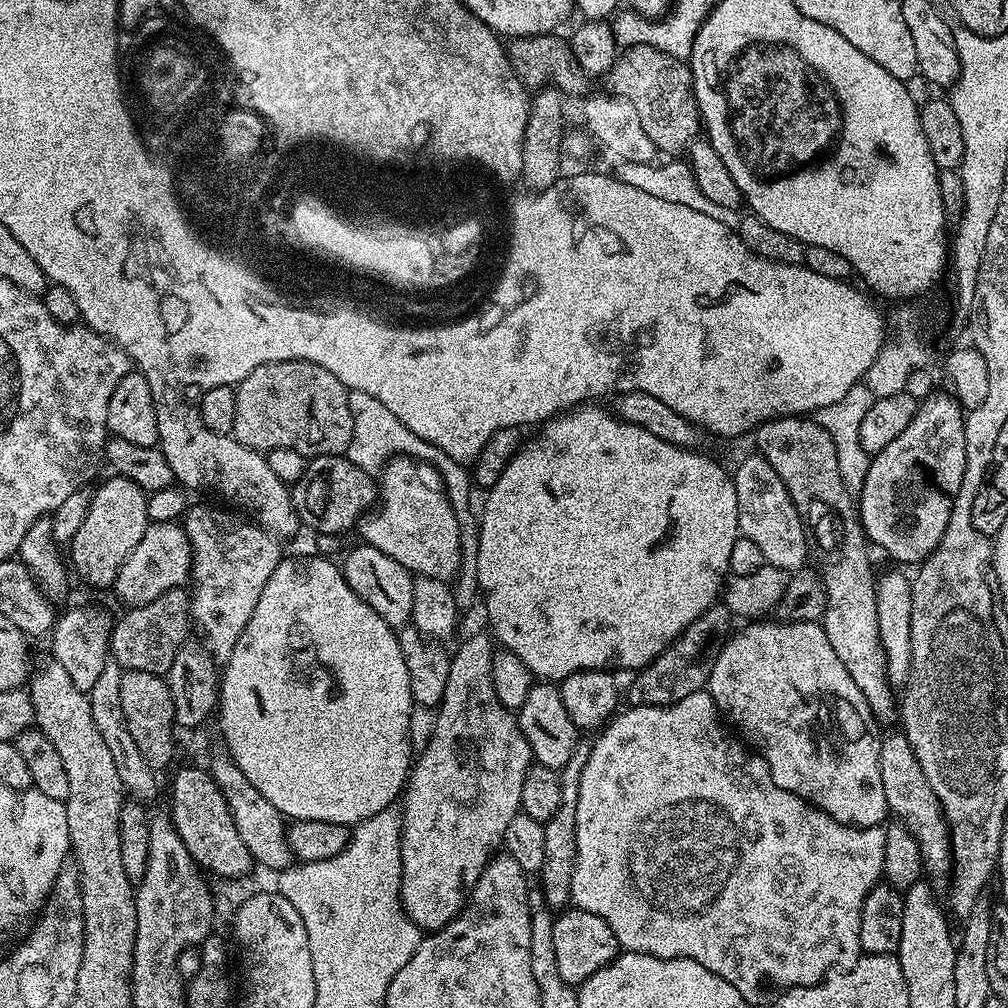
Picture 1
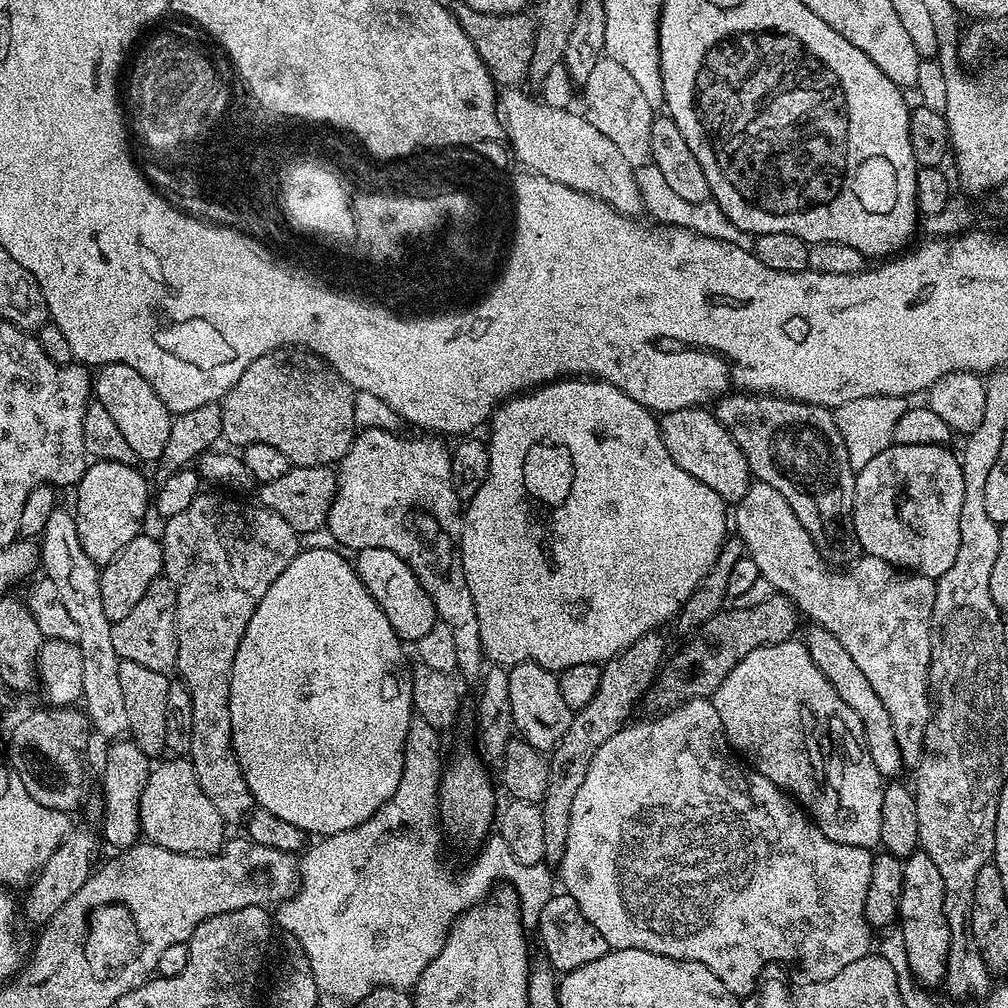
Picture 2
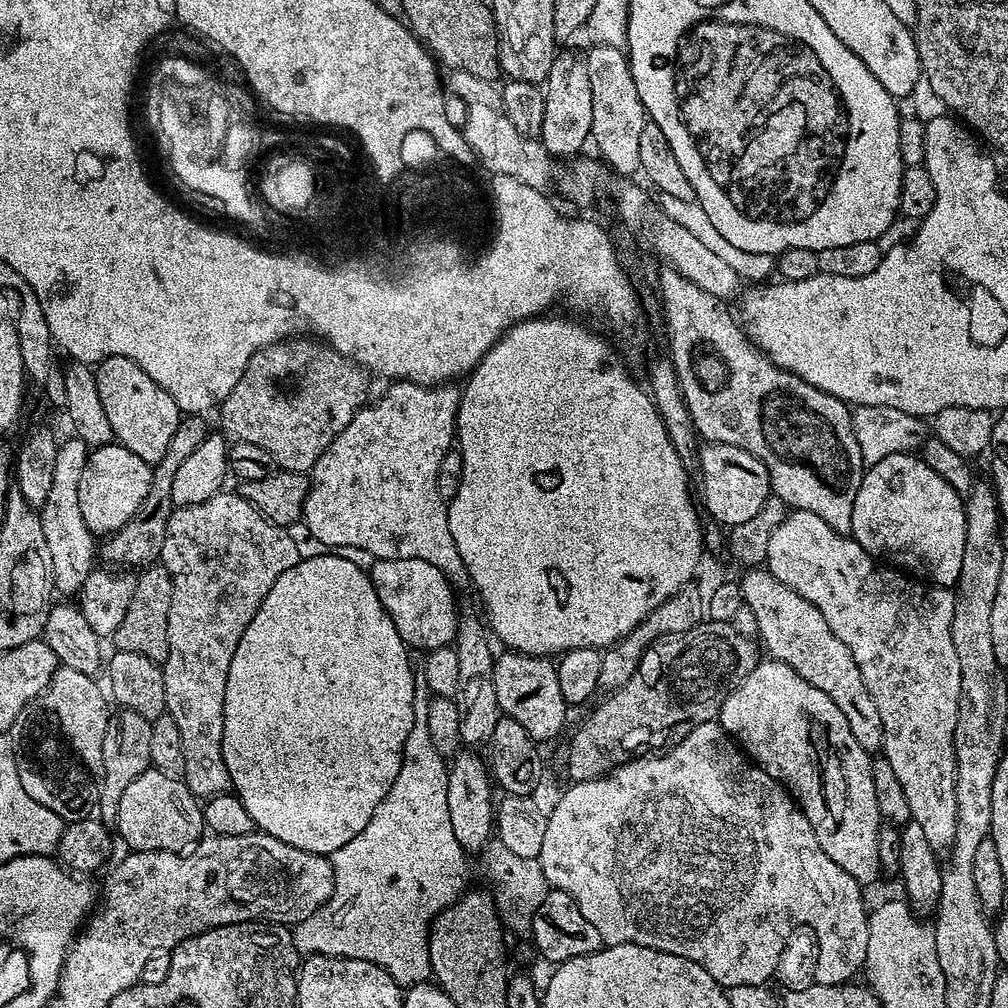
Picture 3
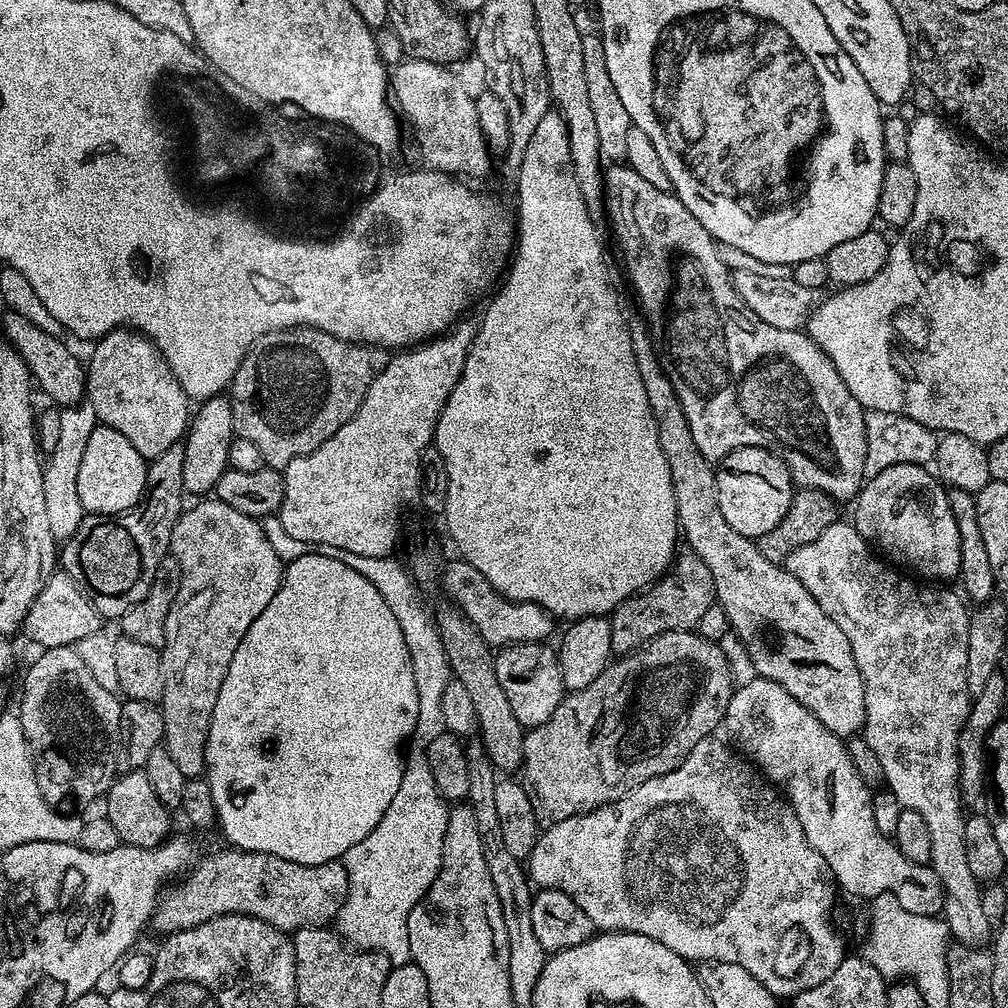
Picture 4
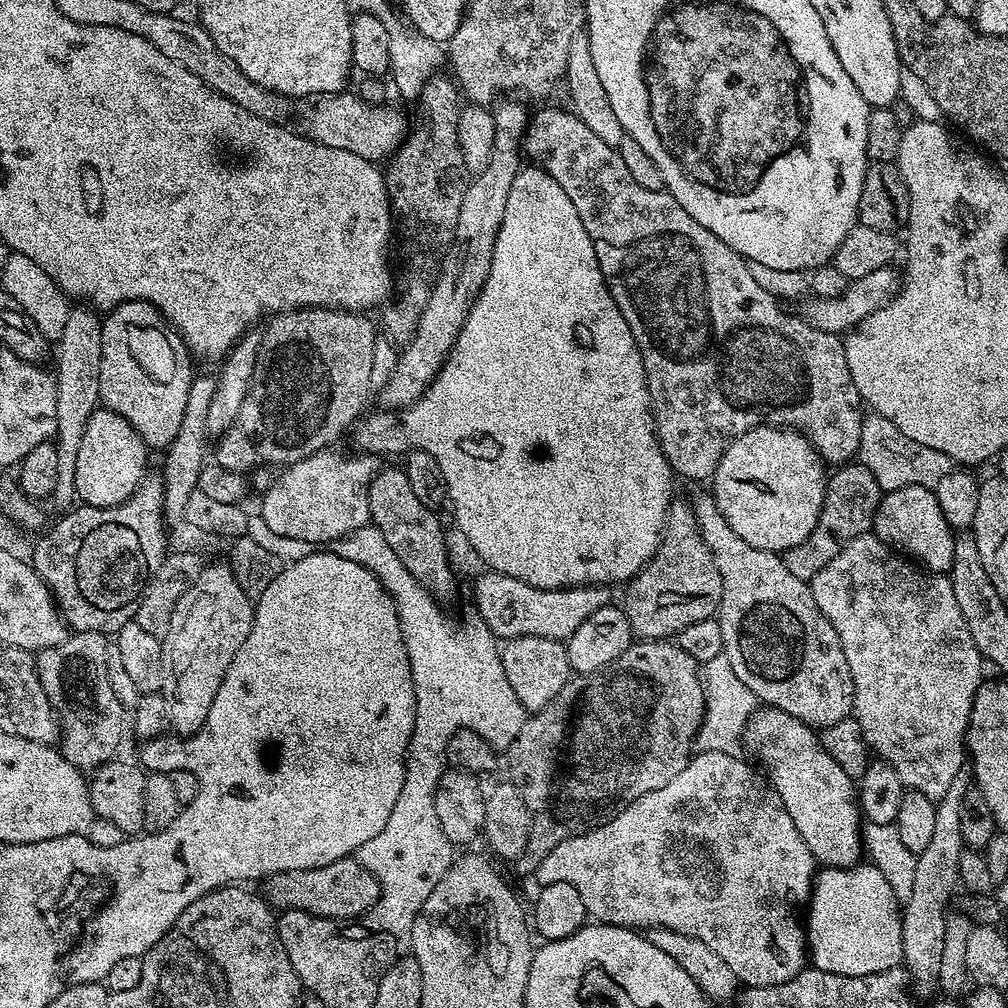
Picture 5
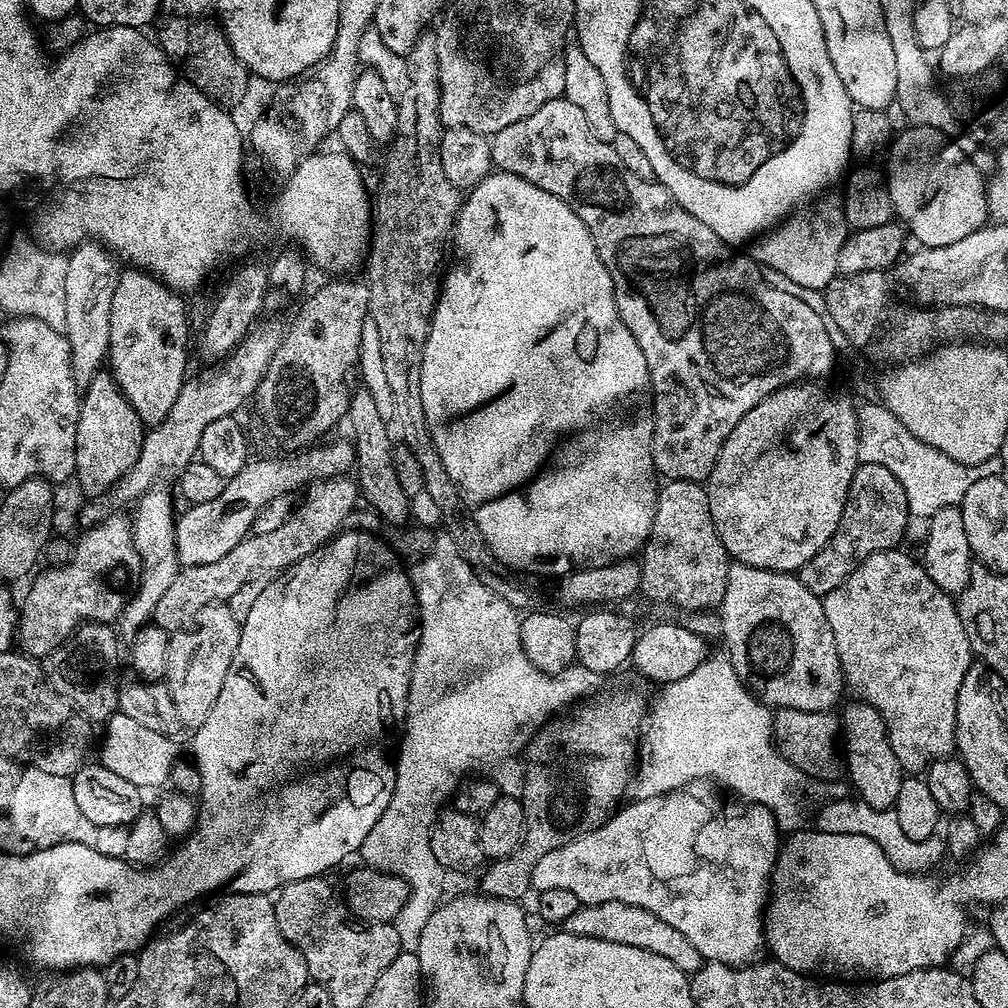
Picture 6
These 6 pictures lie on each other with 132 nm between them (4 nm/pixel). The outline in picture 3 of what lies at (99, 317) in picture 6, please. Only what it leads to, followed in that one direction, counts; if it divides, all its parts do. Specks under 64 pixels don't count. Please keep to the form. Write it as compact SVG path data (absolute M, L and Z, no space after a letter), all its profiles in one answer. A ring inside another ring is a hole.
M75 436L62 440L56 454L55 471L46 502L39 509L42 534L50 549L51 570L54 574L56 592L77 595L96 562L96 542L83 521L79 509L78 485L88 461L89 448Z

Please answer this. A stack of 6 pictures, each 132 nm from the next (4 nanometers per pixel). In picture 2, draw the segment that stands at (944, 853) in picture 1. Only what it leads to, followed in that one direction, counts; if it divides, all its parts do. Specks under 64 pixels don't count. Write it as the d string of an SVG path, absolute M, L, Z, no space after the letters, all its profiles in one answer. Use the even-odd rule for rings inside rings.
M812 624L809 629L808 633L803 633L802 639L810 650L810 658L814 658L814 662L822 670L822 674L826 674L826 678L834 686L834 690L838 690L838 696L842 698L842 702L846 702L846 706L850 706L850 710L854 710L858 714L864 727L864 746L870 754L870 762L874 762L881 777L899 777L896 775L899 774L900 768L905 767L905 762L898 748L898 742L894 742L894 726L890 722L890 714L886 710L886 706L882 706L882 698L878 698L878 694L874 694L874 689L870 687L866 674L862 674L862 670L858 670L858 665L854 662L854 658L850 658L846 646L842 646L842 642L838 642L838 638L834 634L830 634L830 630L826 630L821 624Z

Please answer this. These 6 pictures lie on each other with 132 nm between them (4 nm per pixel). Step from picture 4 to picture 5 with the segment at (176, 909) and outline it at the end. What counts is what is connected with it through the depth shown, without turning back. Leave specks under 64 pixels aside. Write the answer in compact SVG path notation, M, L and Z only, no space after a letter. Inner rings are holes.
M354 858L330 862L330 866L318 866L314 870L290 870L268 877L266 899L273 909L306 910L311 916L321 916L341 922L352 922L363 912L371 913L380 897L380 883L366 866Z

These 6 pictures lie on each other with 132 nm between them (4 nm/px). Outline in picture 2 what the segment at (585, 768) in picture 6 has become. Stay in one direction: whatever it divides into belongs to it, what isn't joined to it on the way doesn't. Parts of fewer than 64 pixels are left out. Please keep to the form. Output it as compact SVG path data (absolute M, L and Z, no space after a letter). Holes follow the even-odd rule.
M773 594L766 602L749 608L729 607L717 616L703 621L692 636L692 641L661 667L653 685L646 693L646 704L656 710L676 708L685 700L711 697L713 690L758 646L777 644L793 639L797 635L801 617L789 596Z

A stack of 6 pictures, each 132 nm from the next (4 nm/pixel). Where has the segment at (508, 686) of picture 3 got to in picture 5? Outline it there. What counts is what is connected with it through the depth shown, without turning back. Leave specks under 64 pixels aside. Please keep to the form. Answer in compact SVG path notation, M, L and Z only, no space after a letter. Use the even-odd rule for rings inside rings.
M519 636L505 640L500 648L500 661L506 682L510 682L514 694L518 694L518 702L522 702L528 714L541 712L568 685L572 672L567 647L561 641L550 638Z

